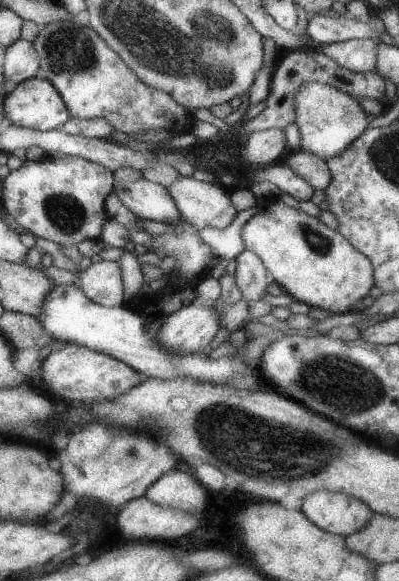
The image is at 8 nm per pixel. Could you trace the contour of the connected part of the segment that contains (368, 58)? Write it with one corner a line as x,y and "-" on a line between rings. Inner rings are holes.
352,39
322,43
314,48
339,67
350,72
367,73
372,72
376,67
376,45
378,43
372,39

